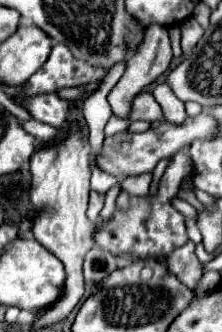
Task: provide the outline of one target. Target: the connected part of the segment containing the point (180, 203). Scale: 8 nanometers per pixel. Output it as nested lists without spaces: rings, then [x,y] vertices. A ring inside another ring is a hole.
[[[177,197],[172,200],[172,204],[185,216],[185,218],[197,219],[196,209],[187,201]]]

